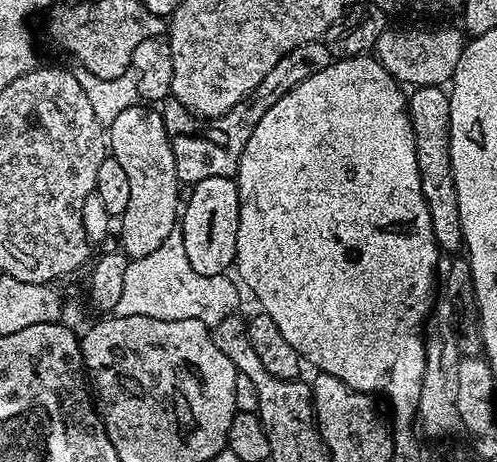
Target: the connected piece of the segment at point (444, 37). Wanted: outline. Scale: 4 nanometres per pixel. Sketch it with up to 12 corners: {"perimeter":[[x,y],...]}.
{"perimeter":[[393,29],[376,59],[402,86],[444,86],[462,30]]}

